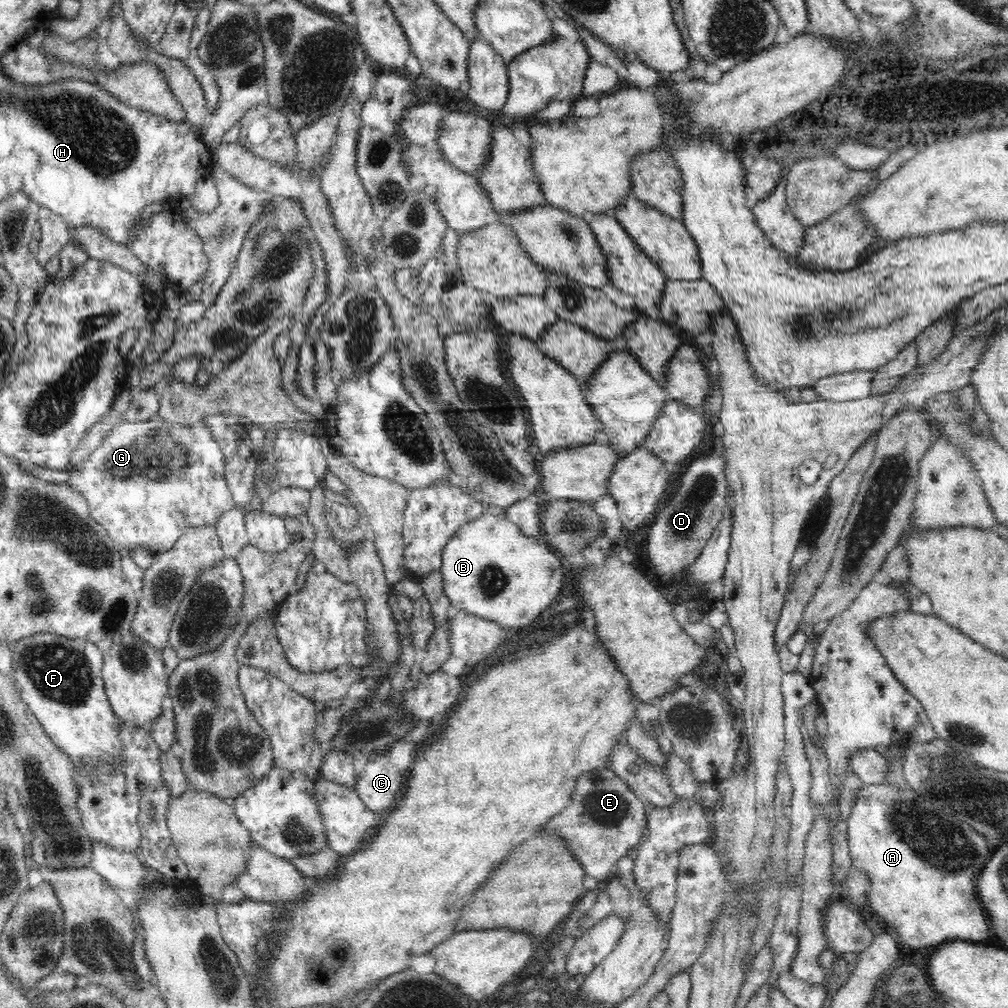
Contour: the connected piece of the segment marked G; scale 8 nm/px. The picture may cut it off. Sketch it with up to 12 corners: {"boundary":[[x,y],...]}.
{"boundary":[[202,421],[122,422],[68,484],[154,556],[234,508]]}

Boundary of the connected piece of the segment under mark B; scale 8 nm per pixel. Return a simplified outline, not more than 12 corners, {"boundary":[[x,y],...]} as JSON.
{"boundary":[[484,513],[442,550],[453,610],[517,630],[555,602],[560,554]]}

